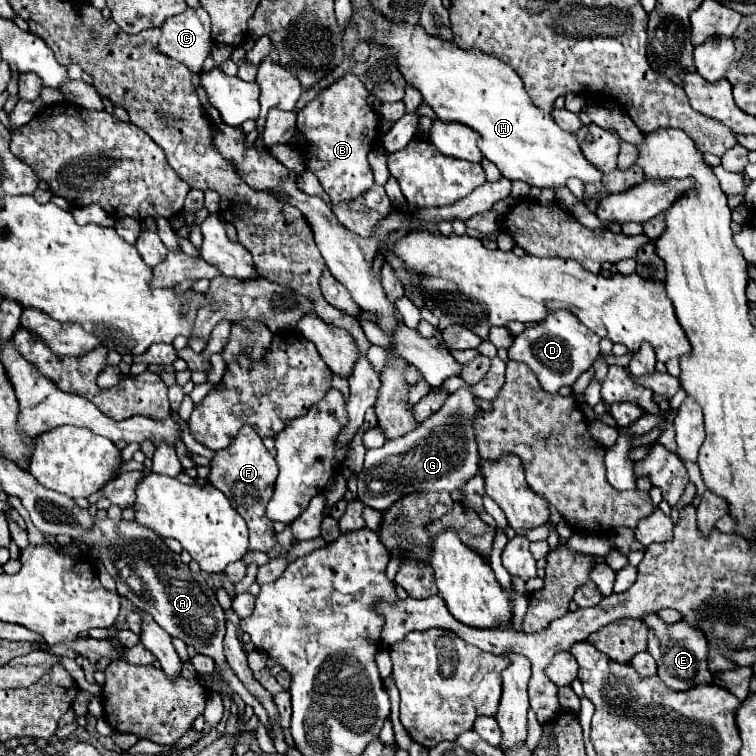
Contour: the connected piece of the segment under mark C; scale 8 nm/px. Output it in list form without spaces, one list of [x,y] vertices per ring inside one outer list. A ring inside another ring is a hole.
[[[188,8],[184,14],[166,18],[160,32],[156,48],[198,74],[212,48],[208,12],[204,8]]]

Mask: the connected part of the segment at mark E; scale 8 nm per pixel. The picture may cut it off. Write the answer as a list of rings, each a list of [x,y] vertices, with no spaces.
[[[644,614],[642,622],[648,626],[648,648],[646,652],[658,664],[660,680],[674,690],[690,690],[700,684],[710,684],[712,674],[708,670],[708,640],[702,630],[680,620],[676,624],[666,624],[658,614]]]

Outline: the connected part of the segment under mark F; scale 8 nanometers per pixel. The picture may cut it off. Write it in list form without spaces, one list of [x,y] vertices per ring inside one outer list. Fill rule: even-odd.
[[[244,426],[228,448],[214,452],[210,460],[208,482],[218,488],[230,500],[232,508],[246,520],[250,532],[248,552],[270,552],[276,544],[276,532],[272,520],[266,516],[266,504],[274,494],[278,466],[274,462],[274,456],[264,448],[260,436],[254,432],[256,430],[252,430],[252,426]]]

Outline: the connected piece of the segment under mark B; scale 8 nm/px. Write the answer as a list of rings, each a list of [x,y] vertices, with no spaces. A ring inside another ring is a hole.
[[[346,74],[298,112],[296,126],[304,132],[306,142],[302,146],[302,154],[306,166],[312,174],[316,174],[332,204],[358,198],[374,184],[366,154],[378,144],[380,134],[378,118],[366,104],[368,96],[370,94],[364,90],[364,84],[354,74]]]

